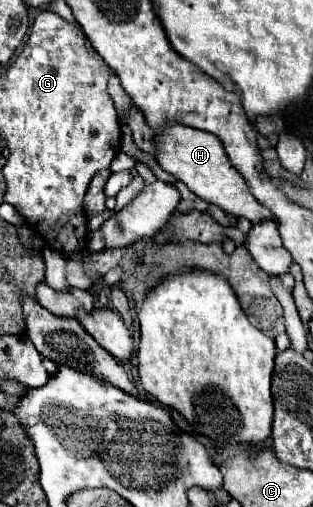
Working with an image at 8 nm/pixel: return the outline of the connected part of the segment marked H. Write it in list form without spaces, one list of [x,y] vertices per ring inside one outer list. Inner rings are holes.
[[[168,123],[162,127],[162,131],[156,135],[156,161],[160,167],[174,175],[178,181],[186,183],[190,191],[194,191],[198,197],[202,197],[208,203],[218,205],[226,213],[232,213],[236,217],[246,217],[252,223],[274,219],[272,211],[260,205],[252,193],[248,193],[248,185],[244,177],[232,167],[228,161],[222,143],[204,131],[180,125],[180,123]]]

